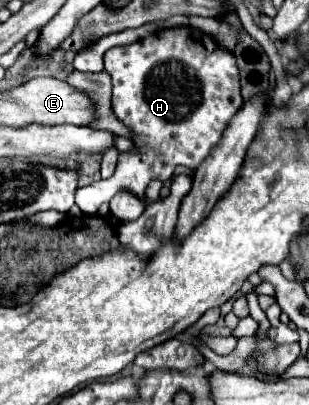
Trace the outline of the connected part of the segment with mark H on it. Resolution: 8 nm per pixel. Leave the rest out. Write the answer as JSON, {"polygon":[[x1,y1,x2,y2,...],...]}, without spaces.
{"polygon":[[191,26,157,30,143,40,107,50,105,72,113,84,113,112,129,128,135,150,119,154,117,170,109,180,77,190,75,200,83,214,97,214,99,206,119,190,129,190,147,202,145,188,153,178,169,180,177,166,195,170,243,104,233,54]]}

